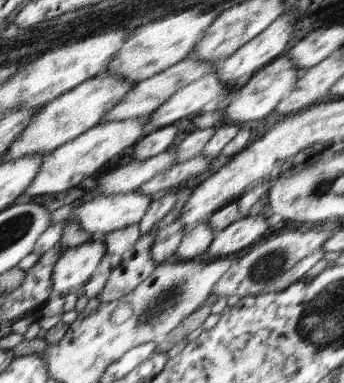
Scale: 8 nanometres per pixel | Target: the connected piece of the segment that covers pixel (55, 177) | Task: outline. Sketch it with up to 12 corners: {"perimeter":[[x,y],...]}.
{"perimeter":[[148,115],[94,125],[50,152],[27,192],[76,188],[142,139]]}

